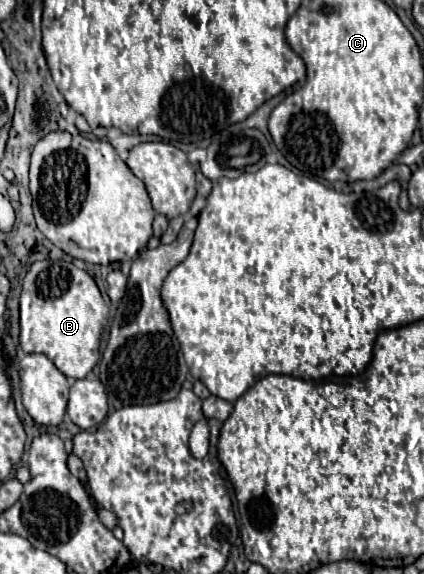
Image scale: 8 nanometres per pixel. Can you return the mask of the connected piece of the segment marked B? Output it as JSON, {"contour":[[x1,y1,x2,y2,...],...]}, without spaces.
{"contour":[[36,261,24,277,20,295,20,347,24,353,44,353,66,377,84,379,100,359,100,335,108,323,108,305,104,303,94,279,66,261]]}

